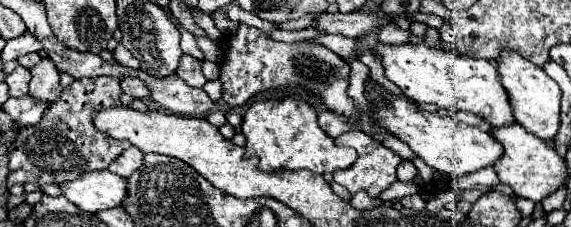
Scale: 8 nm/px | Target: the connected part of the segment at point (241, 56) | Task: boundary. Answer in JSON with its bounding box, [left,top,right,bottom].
[219,24,359,128]

